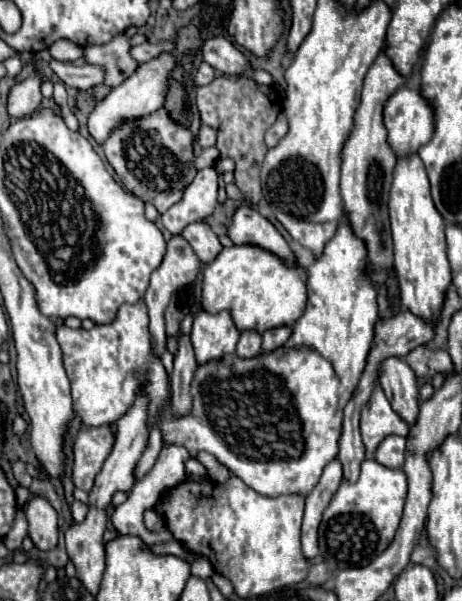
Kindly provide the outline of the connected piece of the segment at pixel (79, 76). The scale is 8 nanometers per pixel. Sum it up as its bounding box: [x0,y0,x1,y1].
[42,51,104,89]

